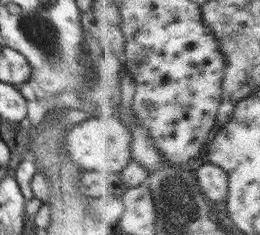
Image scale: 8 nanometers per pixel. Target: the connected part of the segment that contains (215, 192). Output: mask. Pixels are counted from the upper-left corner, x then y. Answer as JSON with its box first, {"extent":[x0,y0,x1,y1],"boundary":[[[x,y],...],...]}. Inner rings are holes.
{"extent":[196,161,231,202],"boundary":[[[205,161],[196,166],[198,179],[204,193],[215,202],[228,200],[231,191],[230,174],[220,165]]]}

